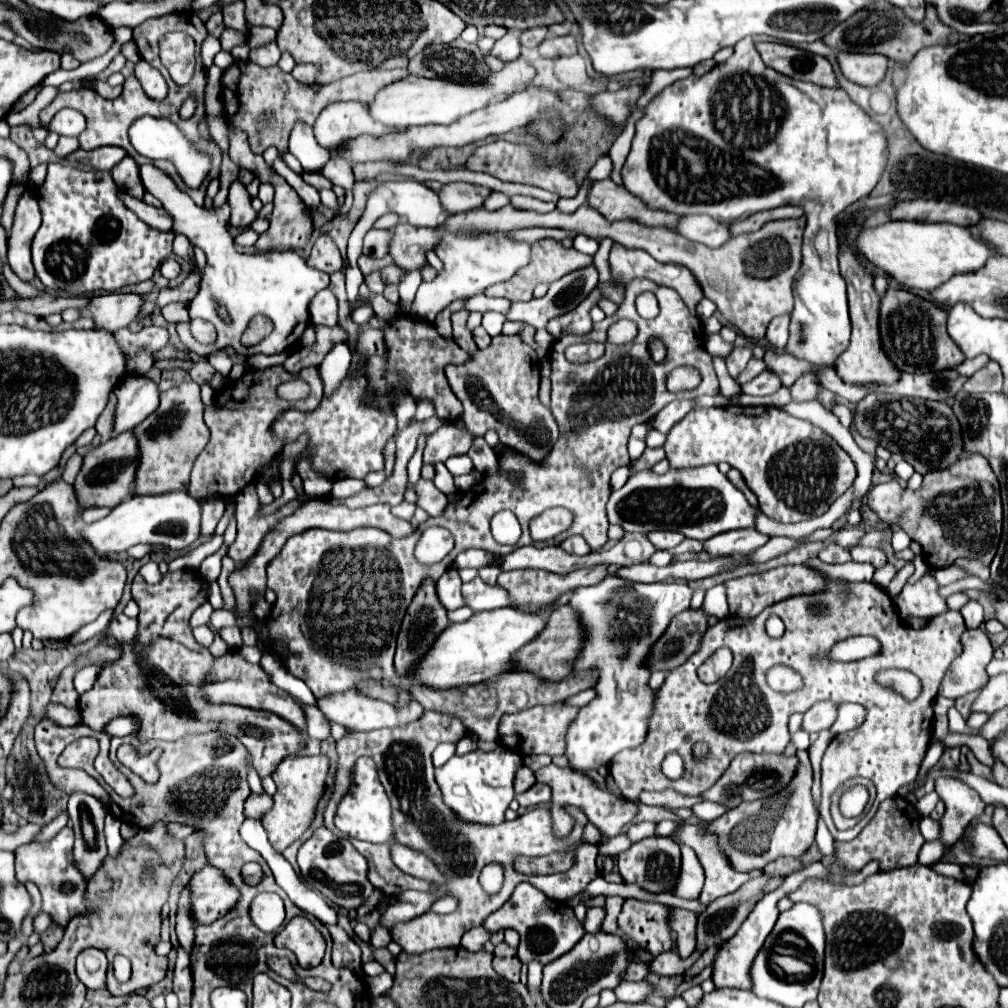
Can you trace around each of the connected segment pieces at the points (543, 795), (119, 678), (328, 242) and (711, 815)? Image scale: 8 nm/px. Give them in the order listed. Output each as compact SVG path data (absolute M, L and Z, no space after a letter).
M533 784L527 792L515 796L515 800L523 806L523 808L529 808L529 806L539 806L539 804L547 804L551 800L551 788L547 784Z
M177 570L163 576L155 586L149 586L139 574L131 584L131 596L139 606L139 636L131 648L119 644L121 658L105 664L97 676L95 686L79 698L79 712L83 724L91 730L103 732L105 724L117 716L139 716L141 742L147 740L179 740L187 734L205 734L221 730L237 736L253 758L253 768L261 778L271 776L279 762L297 754L305 746L305 732L299 732L287 720L273 712L211 704L203 700L201 684L207 670L211 670L213 656L191 634L189 618L197 606L207 600L207 584L193 570Z
M323 234L323 236L319 236L315 240L313 250L311 250L309 258L307 258L307 264L311 268L321 270L321 272L333 274L333 272L337 272L337 270L343 268L343 258L341 258L337 246L333 244L333 240L327 234Z
M703 802L703 804L695 804L695 806L691 808L691 812L693 812L693 816L699 818L701 822L711 822L711 820L723 816L725 808L723 808L721 804L717 804L717 802Z

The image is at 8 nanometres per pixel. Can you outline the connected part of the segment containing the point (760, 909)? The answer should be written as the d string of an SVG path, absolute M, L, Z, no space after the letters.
M813 862L813 864L809 864L809 866L801 869L801 871L791 873L777 890L769 892L769 894L755 906L755 910L753 910L753 912L749 914L749 918L743 922L743 926L739 928L739 932L737 932L733 938L729 938L727 942L723 942L723 944L719 946L719 950L717 950L717 954L715 954L715 960L713 960L713 976L711 976L715 988L743 988L743 990L751 988L749 968L751 968L751 964L753 964L753 958L755 958L757 952L761 950L765 938L769 936L769 932L771 932L773 926L775 926L775 920L777 920L777 916L779 916L777 902L779 902L781 898L785 898L789 892L793 892L804 880L811 877L823 878L826 874L827 870L825 870L825 866L823 866L821 862Z

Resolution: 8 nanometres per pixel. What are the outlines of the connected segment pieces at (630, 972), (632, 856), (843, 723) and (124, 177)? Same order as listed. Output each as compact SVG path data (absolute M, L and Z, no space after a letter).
M629 964L625 980L643 980L649 976L649 964Z
M651 836L633 844L627 852L617 856L617 870L627 884L637 884L647 892L673 892L681 866L679 846L671 838Z
M841 704L837 708L837 718L831 724L831 732L833 734L841 734L841 732L849 732L853 728L857 728L861 722L865 720L865 710L859 704Z
M125 156L125 158L111 170L111 176L113 176L115 184L123 186L131 196L143 198L145 188L143 188L143 182L141 182L141 178L139 178L139 166L137 166L137 162L135 162L131 156Z

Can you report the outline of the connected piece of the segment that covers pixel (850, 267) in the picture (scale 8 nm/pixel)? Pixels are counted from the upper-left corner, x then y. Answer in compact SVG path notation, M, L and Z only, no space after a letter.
M841 246L839 266L841 266L841 276L847 282L849 314L851 314L853 332L851 332L851 344L839 356L835 370L837 370L839 378L849 384L863 384L863 386L867 386L867 384L895 384L895 380L899 380L899 376L901 376L901 370L895 368L895 364L891 364L891 360L887 360L887 356L883 356L883 348L879 346L879 304L881 304L881 298L873 290L873 276L869 276L869 272L861 264L861 260L845 246Z

